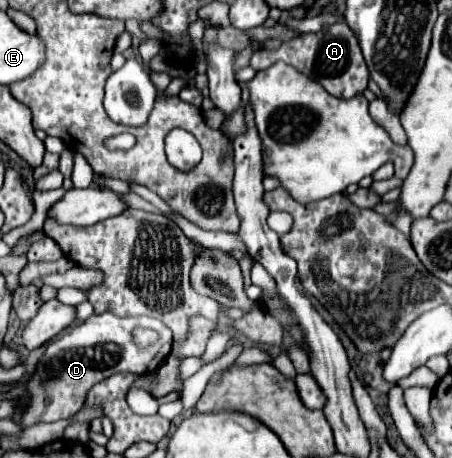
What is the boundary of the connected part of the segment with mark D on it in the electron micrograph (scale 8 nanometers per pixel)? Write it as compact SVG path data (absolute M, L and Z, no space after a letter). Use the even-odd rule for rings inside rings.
M113 314L91 316L89 320L81 322L65 330L63 334L55 336L47 344L47 352L37 364L33 376L29 376L27 392L29 392L29 408L23 412L19 424L31 426L37 422L57 422L63 418L75 416L87 398L87 392L101 380L117 374L117 372L131 372L131 374L145 374L159 368L165 362L167 354L171 352L171 330L159 324L159 340L149 348L139 348L133 340L133 328L141 326L143 320L137 318L117 318Z

